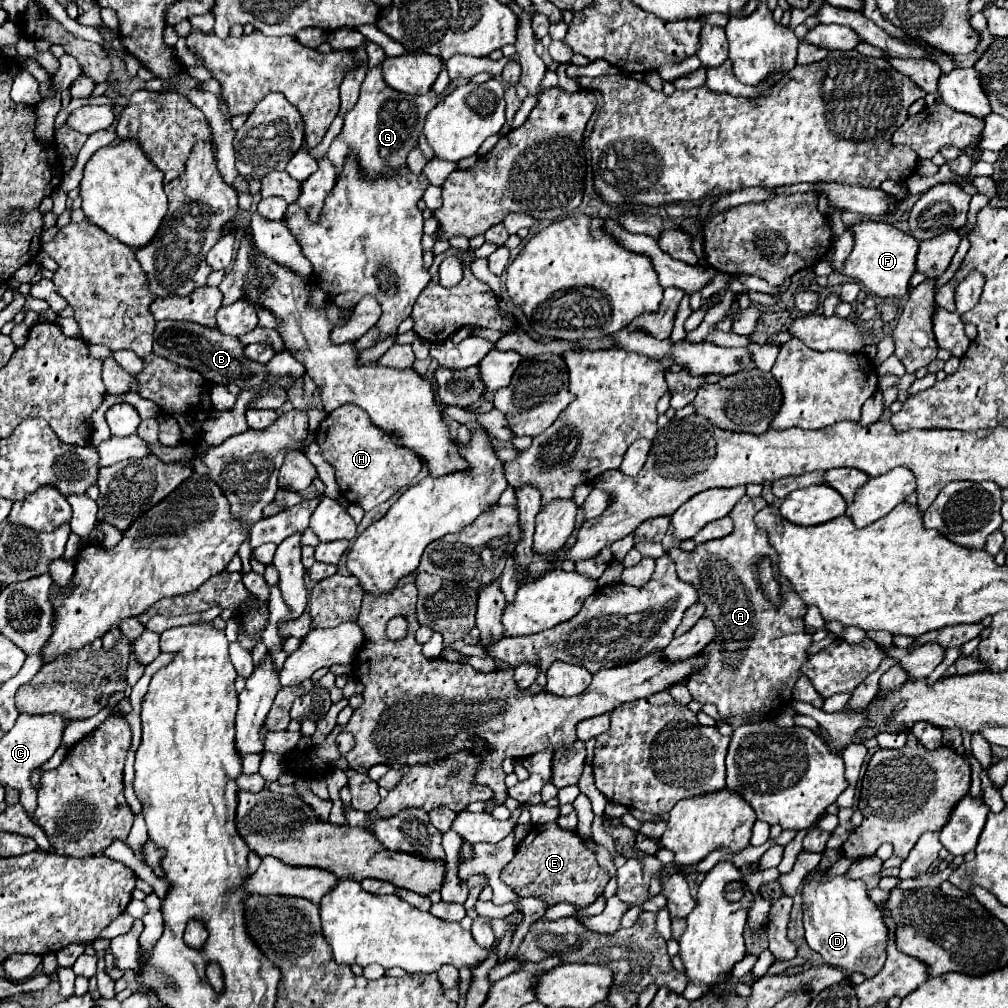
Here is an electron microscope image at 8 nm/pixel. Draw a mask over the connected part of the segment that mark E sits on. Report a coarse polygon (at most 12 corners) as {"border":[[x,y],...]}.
{"border":[[540,824],[501,880],[586,908],[610,876],[580,838]]}

